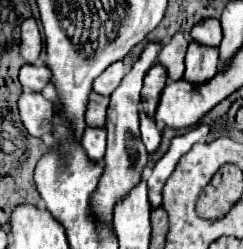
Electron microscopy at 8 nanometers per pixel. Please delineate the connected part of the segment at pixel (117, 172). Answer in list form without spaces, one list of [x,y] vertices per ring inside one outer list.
[[[149,43],[139,61],[133,65],[131,73],[121,81],[121,85],[115,89],[115,93],[111,95],[111,105],[107,109],[107,153],[105,153],[105,159],[103,159],[103,175],[101,175],[101,181],[97,185],[97,191],[91,195],[91,213],[97,213],[93,215],[97,221],[105,223],[111,231],[113,231],[113,209],[115,205],[119,203],[119,197],[127,195],[127,189],[131,189],[131,185],[143,181],[143,171],[147,167],[147,149],[139,137],[139,105],[141,105],[141,87],[143,87],[143,77],[145,73],[151,69],[153,61],[157,59],[157,53],[159,53],[161,45],[159,43]]]

